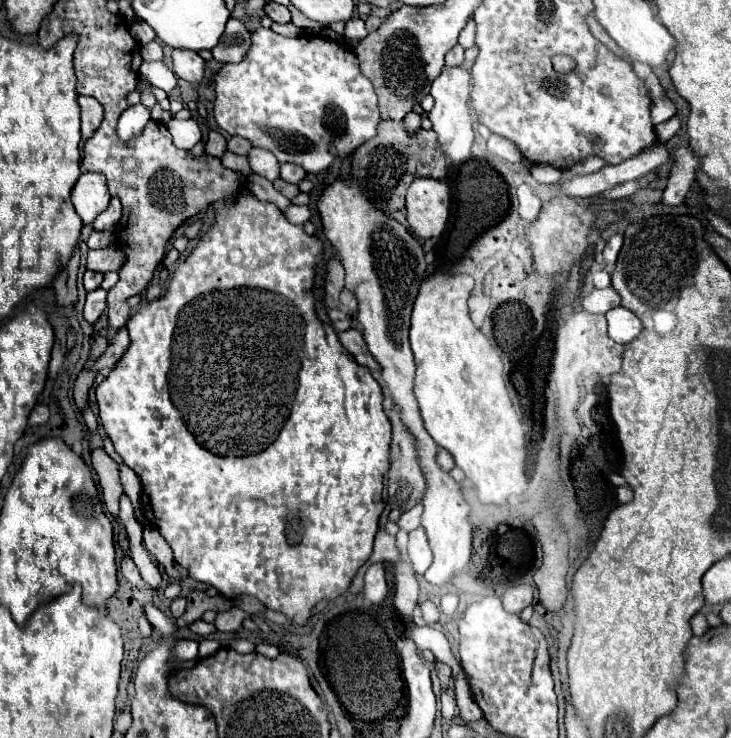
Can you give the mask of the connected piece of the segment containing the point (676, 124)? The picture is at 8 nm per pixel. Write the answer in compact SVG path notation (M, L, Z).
M674 116L674 118L670 118L668 122L658 124L654 130L656 130L658 140L660 140L660 142L666 142L666 140L670 140L670 138L678 132L678 128L680 128L680 118L678 118L678 116Z

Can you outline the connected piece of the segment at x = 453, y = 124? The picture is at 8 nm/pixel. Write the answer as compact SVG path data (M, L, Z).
M444 66L442 74L432 82L430 94L434 96L434 108L428 114L432 122L432 130L438 136L438 150L452 162L462 164L470 160L470 148L474 142L472 120L468 112L468 98L470 98L470 72L466 68L448 68Z

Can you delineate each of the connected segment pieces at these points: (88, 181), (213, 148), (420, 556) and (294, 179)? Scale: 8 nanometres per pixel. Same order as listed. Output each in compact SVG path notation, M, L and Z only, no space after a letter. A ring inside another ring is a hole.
M82 174L72 188L72 204L84 224L92 224L108 208L110 194L102 174Z
M210 130L208 142L206 142L206 154L212 154L212 156L220 158L224 152L226 152L226 138L220 132Z
M416 528L410 532L410 540L408 540L408 556L412 560L412 566L416 570L416 574L424 574L430 564L432 564L432 552L424 534L424 528Z
M280 164L280 178L290 182L290 184L298 184L300 180L304 180L306 172L302 168L298 168L296 164Z

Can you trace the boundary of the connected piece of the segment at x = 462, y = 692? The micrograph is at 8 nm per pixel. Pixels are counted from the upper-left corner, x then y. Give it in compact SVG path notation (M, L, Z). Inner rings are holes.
M460 672L460 676L456 678L454 692L456 692L456 704L458 704L458 714L460 714L460 718L466 720L466 722L480 720L480 718L482 718L482 710L476 706L476 702L474 702L472 696L470 696L470 688L468 688L468 682L466 682L464 672Z

